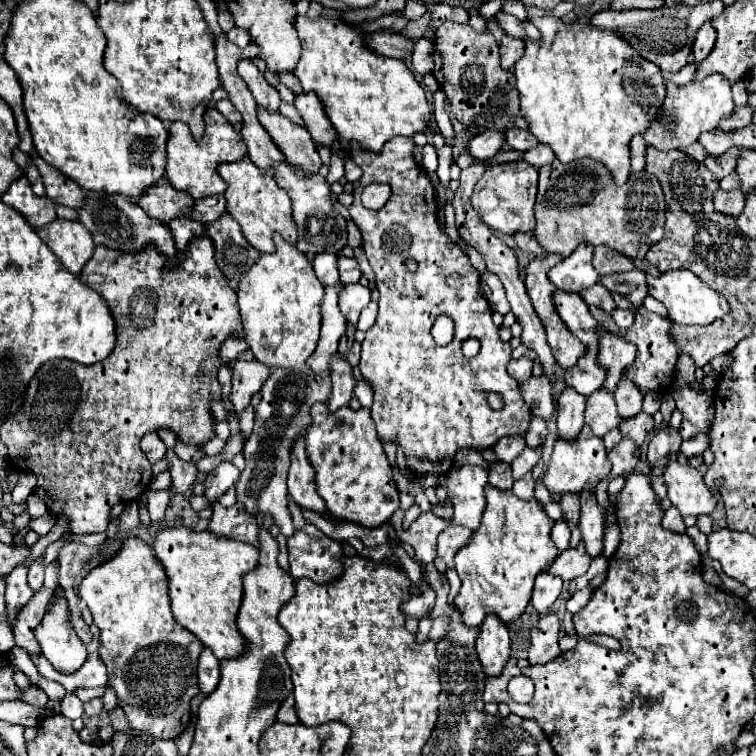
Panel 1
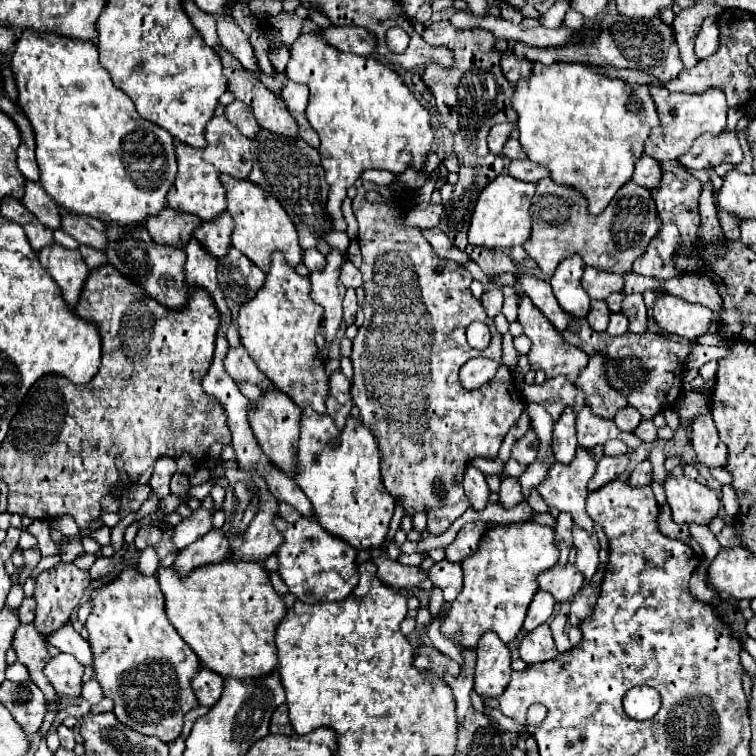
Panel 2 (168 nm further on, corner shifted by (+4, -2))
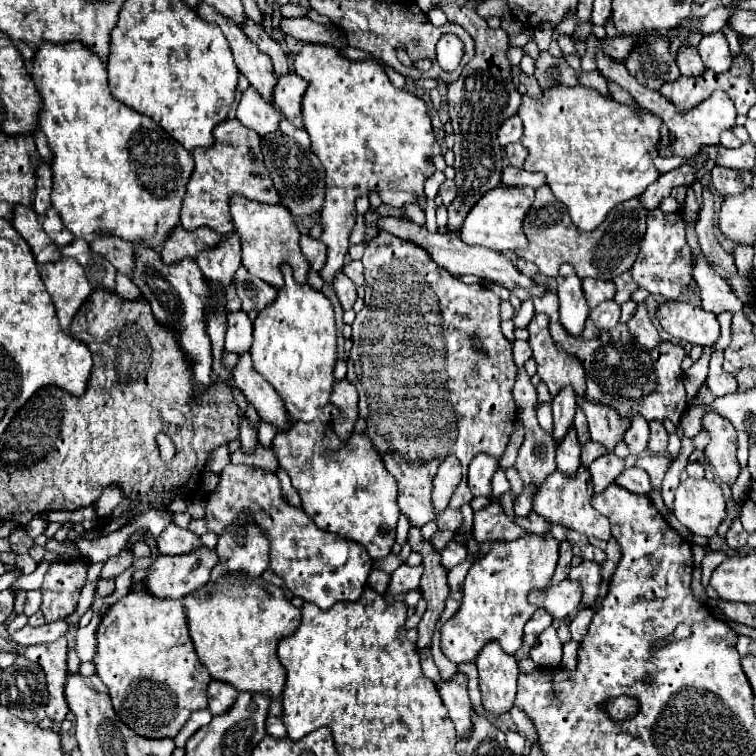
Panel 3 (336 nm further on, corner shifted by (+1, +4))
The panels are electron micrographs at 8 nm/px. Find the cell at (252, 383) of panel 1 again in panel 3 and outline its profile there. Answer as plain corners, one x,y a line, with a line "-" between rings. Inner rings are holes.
239,310
239,312
229,312
227,314
227,336
225,336
225,350
241,354
247,352
253,342
253,322
249,316

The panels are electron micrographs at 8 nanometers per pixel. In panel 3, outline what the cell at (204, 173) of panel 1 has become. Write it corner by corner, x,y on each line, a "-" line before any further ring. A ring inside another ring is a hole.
237,118
225,120
215,128
215,144
211,150
195,148
193,160
195,170
187,184
187,194
181,210
181,226
185,230
197,230
207,226
221,236
233,234
235,226
229,214
229,202
235,194
245,196
247,200
263,204
279,204
279,192
275,192
273,180
267,172
263,154
261,154
261,136
245,128

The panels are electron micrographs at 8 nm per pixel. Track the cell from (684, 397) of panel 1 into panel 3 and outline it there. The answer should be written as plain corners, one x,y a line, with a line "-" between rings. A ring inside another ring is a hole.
709,412
703,416
703,428
709,432
711,442
705,448
705,456
709,460
709,466
713,472
725,482
727,486
733,486
739,476
739,462
737,462
737,432
733,424
715,414

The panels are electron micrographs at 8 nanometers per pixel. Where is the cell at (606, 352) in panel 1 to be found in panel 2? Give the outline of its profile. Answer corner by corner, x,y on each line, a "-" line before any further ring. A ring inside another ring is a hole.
590,354
590,362
580,372
576,386
586,392
586,404
594,414
612,418
616,410
624,408
628,402
622,390
614,390
608,384
606,360
606,354

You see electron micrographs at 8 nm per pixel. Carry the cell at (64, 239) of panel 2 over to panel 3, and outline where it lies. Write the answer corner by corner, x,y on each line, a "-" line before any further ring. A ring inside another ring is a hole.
75,240
73,244
61,248
61,254
75,258
83,266
85,276
93,288
103,288
107,292
115,292
117,270
101,254
95,254
85,240

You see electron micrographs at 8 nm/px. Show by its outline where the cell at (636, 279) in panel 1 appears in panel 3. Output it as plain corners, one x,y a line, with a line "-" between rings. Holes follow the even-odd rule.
645,302
637,304
637,314
629,320
627,328
631,330
633,338
635,338
641,346
645,346
645,348
655,348
655,346
661,344
661,336
659,336
659,332
655,330
653,322
649,320

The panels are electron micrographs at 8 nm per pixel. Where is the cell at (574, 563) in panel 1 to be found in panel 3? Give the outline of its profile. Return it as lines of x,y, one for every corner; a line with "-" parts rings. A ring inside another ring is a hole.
563,580
561,584
549,586
543,592
531,592
529,600
537,608
543,606
555,620
563,620
581,606
581,586
573,580

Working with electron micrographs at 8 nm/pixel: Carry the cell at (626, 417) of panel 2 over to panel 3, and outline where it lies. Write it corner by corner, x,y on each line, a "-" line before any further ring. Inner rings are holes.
635,416
627,434
625,434
625,444
629,446
629,452
633,456
641,456
647,450
649,442
649,424
643,420
643,416

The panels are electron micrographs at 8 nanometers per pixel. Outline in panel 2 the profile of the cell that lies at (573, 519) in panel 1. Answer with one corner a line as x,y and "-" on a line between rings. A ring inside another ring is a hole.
560,514
558,522
556,522
556,546
560,550
560,564
568,562
568,550
572,548
572,518
568,518
568,514

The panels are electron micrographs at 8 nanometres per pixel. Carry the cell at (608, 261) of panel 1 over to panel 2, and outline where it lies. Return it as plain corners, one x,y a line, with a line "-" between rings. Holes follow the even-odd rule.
586,266
582,276
582,286
586,288
590,298
606,300
612,292
622,292
624,278
622,274
608,274
606,270
596,270
594,266

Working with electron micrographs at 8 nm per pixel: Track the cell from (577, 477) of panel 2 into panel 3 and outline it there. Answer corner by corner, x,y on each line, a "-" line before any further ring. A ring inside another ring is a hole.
581,466
579,472
573,478
567,478
561,472
553,472
547,478
547,482
537,488
533,510
539,516
543,516
549,522
549,526
561,524
567,530
575,530
575,532
585,534
585,536
595,536
595,538
601,538
601,540
609,540
611,538
609,520
591,506
591,496
593,496
591,476
589,476
585,466

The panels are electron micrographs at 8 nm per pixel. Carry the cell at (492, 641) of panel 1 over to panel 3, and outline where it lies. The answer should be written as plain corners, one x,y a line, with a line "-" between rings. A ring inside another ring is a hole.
487,644
475,660
479,670
479,686
483,708
491,714
505,714
513,708
517,694
517,660
505,654
499,644

